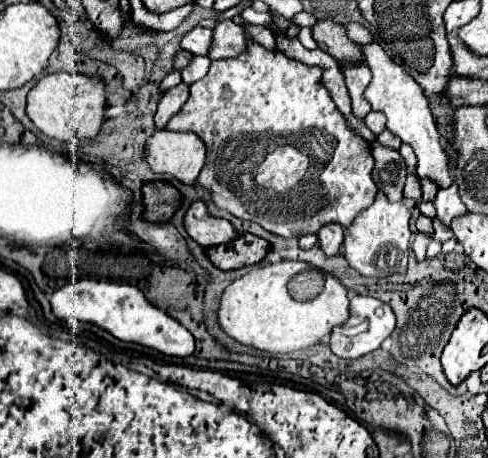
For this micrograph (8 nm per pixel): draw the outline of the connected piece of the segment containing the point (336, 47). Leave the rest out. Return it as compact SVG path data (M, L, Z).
M317 20L311 30L317 46L323 52L331 54L337 62L343 62L343 58L359 58L359 62L363 60L359 54L359 46L347 38L345 26L335 24L333 20Z

